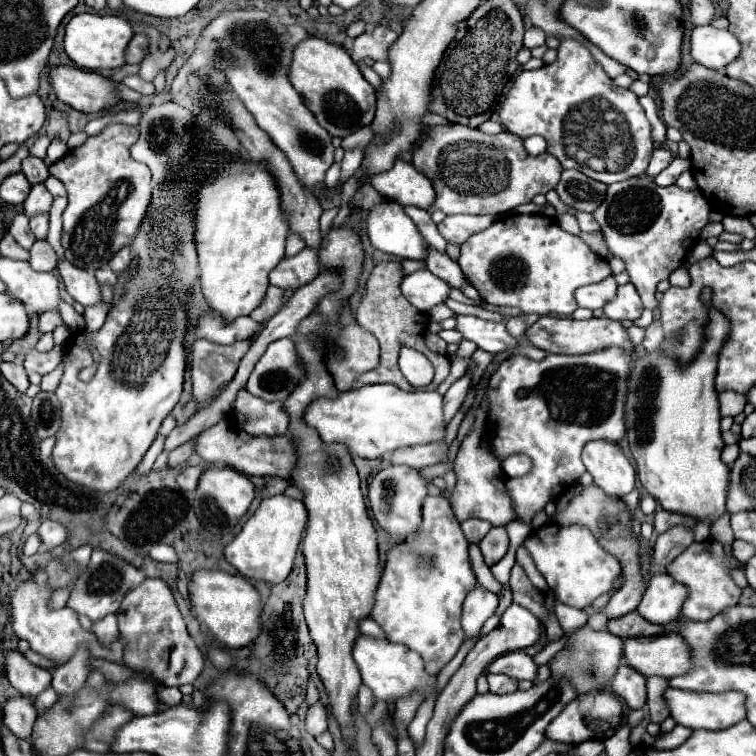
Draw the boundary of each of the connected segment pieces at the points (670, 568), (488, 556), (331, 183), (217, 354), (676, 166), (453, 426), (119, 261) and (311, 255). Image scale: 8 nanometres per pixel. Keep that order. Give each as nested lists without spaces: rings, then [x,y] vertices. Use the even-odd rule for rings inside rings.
[[[713,540],[711,542],[699,542],[699,544],[693,542],[673,562],[669,562],[665,566],[665,572],[669,576],[673,576],[673,580],[677,580],[679,584],[689,588],[689,596],[681,608],[683,618],[687,618],[687,620],[709,620],[715,614],[723,612],[725,608],[735,606],[739,602],[739,596],[741,596],[741,588],[729,576],[729,570],[735,566],[739,566],[739,562],[729,560],[723,554],[721,544],[717,544]]]
[[[491,528],[491,532],[493,534],[487,534],[479,542],[479,548],[483,552],[483,560],[487,566],[499,562],[507,554],[507,548],[509,548],[509,536],[507,536],[505,528]]]
[[[333,164],[329,170],[327,170],[327,176],[325,176],[325,184],[329,188],[337,188],[339,186],[339,180],[341,180],[341,164]]]
[[[195,340],[189,352],[189,370],[197,410],[209,404],[221,386],[233,380],[239,360],[245,356],[245,350],[249,350],[249,342],[223,346],[209,340]]]
[[[675,158],[661,174],[655,176],[653,182],[655,182],[657,186],[671,186],[671,184],[675,184],[675,180],[679,178],[679,174],[685,172],[685,170],[689,170],[689,160]]]
[[[459,410],[457,414],[453,417],[451,422],[446,427],[445,430],[445,442],[447,442],[447,446],[449,447],[451,445],[451,442],[456,438],[459,426],[464,419],[464,414]]]
[[[129,246],[121,248],[121,250],[119,250],[117,254],[113,254],[113,258],[109,260],[109,266],[111,266],[111,270],[115,270],[115,272],[127,270],[129,264],[131,264],[131,250],[129,250]]]
[[[303,248],[291,258],[283,258],[269,274],[269,283],[283,290],[297,290],[319,274],[319,256],[315,250]]]

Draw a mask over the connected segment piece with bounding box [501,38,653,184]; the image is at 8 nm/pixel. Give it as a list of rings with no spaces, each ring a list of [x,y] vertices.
[[[571,38],[561,40],[559,54],[553,64],[545,64],[539,70],[523,70],[515,78],[501,106],[501,124],[521,138],[529,138],[533,134],[543,136],[547,140],[547,152],[553,154],[563,168],[579,170],[603,184],[643,174],[653,152],[651,126],[637,102],[637,96],[627,88],[615,86],[605,70],[593,60],[589,50]]]

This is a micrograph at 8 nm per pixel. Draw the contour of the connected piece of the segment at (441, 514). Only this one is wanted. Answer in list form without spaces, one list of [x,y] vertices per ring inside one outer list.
[[[427,496],[423,502],[421,528],[403,544],[391,548],[375,594],[371,618],[383,626],[389,642],[399,642],[417,650],[433,676],[453,660],[463,644],[463,630],[459,624],[461,604],[473,586],[477,586],[467,550],[469,542],[447,498]]]

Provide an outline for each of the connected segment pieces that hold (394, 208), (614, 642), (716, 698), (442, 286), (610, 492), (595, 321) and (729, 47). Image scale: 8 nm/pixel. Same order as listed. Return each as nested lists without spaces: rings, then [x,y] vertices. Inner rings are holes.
[[[383,198],[381,204],[367,212],[365,224],[373,248],[399,258],[425,258],[425,242],[413,220],[397,202]]]
[[[583,626],[573,632],[569,644],[549,662],[553,676],[565,676],[567,680],[573,682],[575,690],[579,694],[585,694],[599,684],[611,682],[613,674],[617,672],[621,664],[621,638],[609,634],[609,632],[595,632],[589,626]]]
[[[667,688],[663,694],[669,712],[673,716],[673,720],[681,726],[699,730],[723,730],[729,728],[733,724],[737,724],[739,720],[745,718],[745,696],[737,694],[737,692],[691,692],[691,690],[677,690],[677,688]]]
[[[419,270],[403,278],[401,282],[403,296],[421,312],[429,312],[433,306],[449,298],[451,286],[429,270]]]
[[[589,442],[583,448],[583,464],[595,484],[611,498],[623,498],[635,488],[635,470],[617,444]]]
[[[541,316],[533,326],[525,330],[525,338],[551,354],[587,354],[593,350],[601,350],[605,346],[621,346],[625,350],[633,350],[627,330],[609,318],[589,318],[589,320],[575,320],[575,318],[559,318],[559,316]]]
[[[713,26],[693,28],[689,48],[695,62],[713,70],[725,68],[741,52],[737,38],[729,30],[717,30]]]

